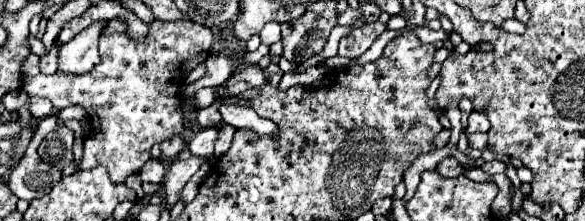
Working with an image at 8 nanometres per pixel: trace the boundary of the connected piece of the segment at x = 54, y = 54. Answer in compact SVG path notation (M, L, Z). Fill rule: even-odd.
M56 45L52 47L52 51L48 55L44 55L40 59L40 71L44 75L54 75L58 71L58 51L56 51Z

